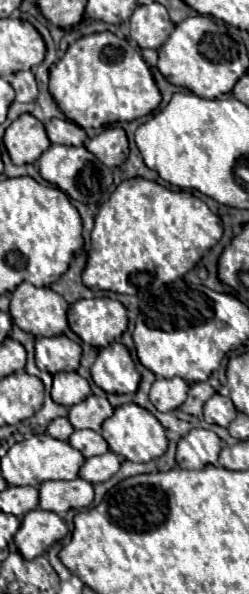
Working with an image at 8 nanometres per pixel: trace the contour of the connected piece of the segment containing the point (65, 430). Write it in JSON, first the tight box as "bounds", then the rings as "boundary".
{"bounds":[48,418,74,442],"boundary":[[[56,418],[56,420],[52,420],[50,426],[48,426],[48,434],[50,434],[52,438],[56,438],[56,440],[64,440],[64,442],[66,442],[72,432],[74,432],[74,428],[72,428],[72,424],[68,422],[68,418]]]}

